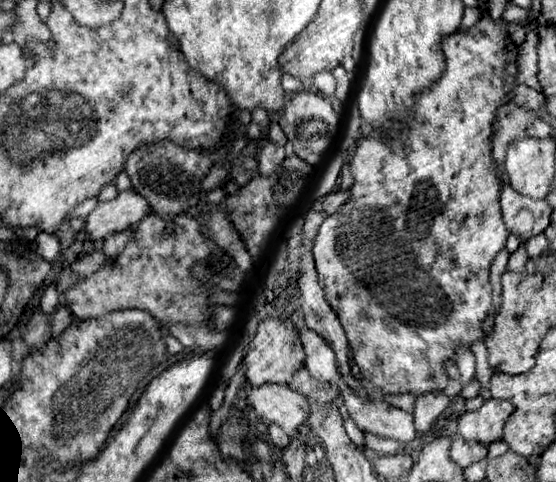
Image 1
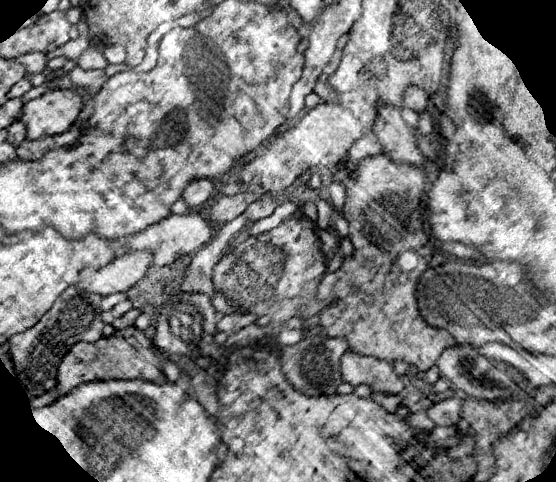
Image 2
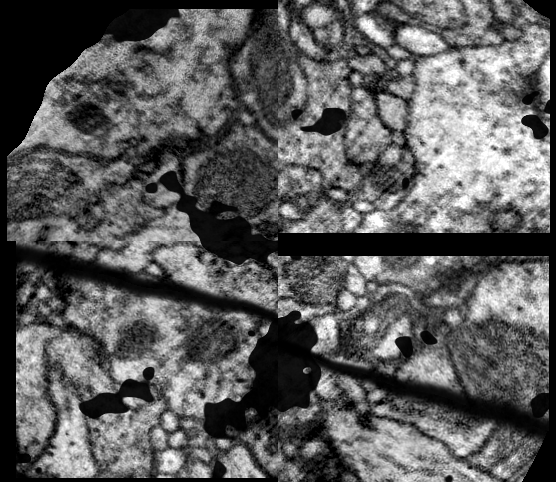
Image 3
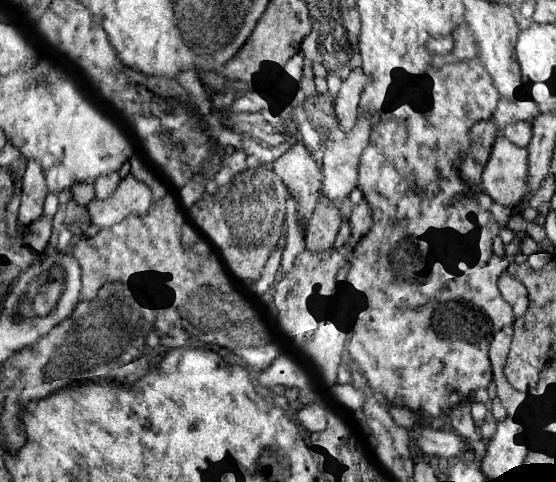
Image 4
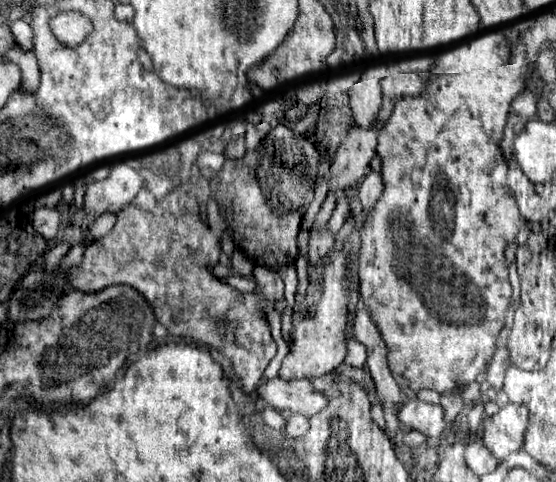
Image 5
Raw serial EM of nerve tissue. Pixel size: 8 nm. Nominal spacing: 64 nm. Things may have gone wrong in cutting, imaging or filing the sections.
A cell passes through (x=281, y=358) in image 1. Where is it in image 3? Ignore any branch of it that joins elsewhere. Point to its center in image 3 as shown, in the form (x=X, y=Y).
(x=238, y=292)

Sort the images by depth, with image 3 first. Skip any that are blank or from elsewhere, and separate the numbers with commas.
3, 4, 2, 5, 1

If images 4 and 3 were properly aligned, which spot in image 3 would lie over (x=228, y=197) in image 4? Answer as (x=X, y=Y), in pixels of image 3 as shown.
(x=333, y=266)

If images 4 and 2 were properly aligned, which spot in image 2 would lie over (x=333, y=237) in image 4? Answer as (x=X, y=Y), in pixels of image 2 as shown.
(x=218, y=196)

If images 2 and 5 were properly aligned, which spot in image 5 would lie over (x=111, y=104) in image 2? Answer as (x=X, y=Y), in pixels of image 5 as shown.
(x=502, y=197)

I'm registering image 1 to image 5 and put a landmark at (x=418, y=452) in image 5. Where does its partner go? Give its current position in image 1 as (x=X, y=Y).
(x=395, y=459)

